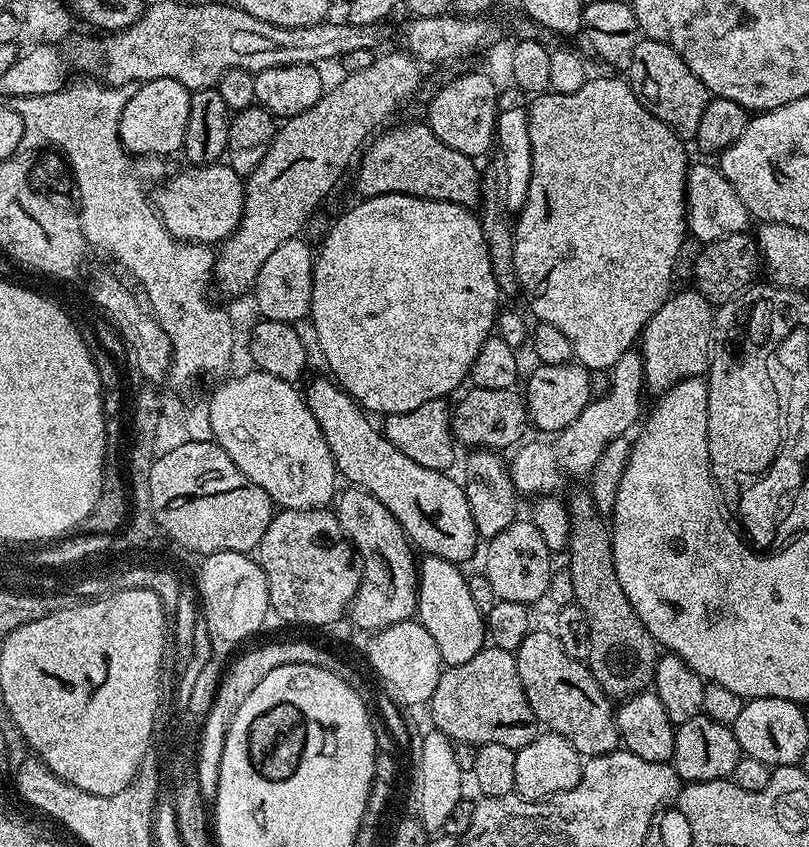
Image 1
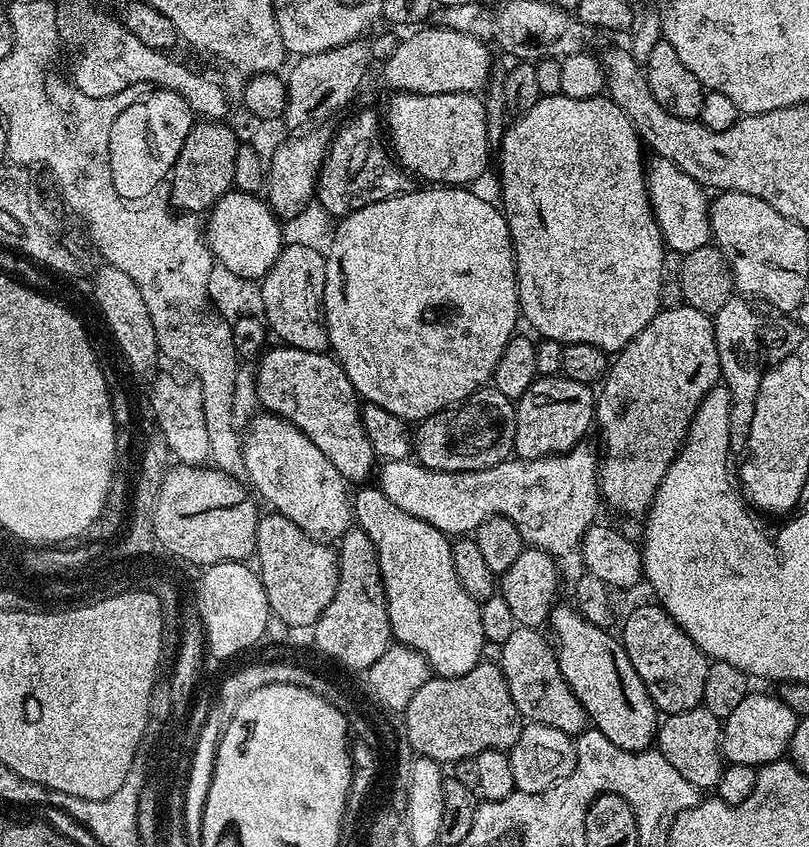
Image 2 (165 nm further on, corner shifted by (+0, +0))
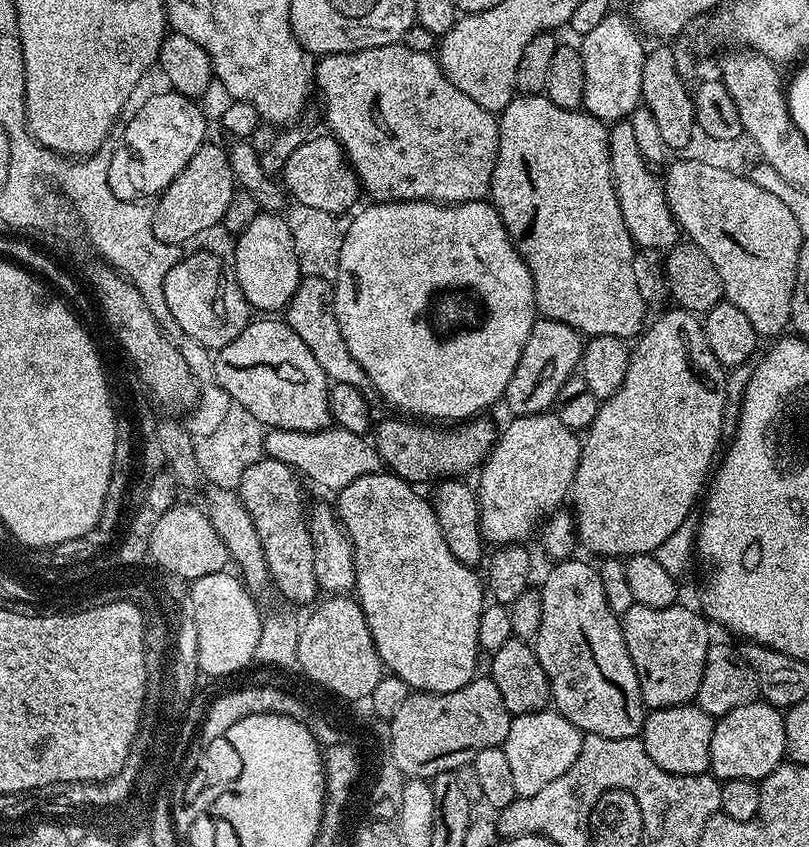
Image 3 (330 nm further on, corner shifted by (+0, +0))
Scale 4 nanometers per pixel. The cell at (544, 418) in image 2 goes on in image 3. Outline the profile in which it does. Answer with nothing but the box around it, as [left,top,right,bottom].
[478,411,581,545]

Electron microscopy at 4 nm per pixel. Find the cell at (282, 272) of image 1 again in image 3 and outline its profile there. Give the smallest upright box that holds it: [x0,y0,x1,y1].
[286,276,373,393]

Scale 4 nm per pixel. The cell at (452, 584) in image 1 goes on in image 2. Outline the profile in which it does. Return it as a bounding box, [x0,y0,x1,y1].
[354,486,486,676]

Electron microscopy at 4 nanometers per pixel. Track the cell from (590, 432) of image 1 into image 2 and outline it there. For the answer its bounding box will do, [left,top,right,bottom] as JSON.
[378,442,602,558]

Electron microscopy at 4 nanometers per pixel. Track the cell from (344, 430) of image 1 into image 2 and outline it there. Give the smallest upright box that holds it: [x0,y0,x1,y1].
[254,346,378,485]

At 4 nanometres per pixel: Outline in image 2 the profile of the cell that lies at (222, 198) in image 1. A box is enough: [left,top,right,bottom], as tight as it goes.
[206,190,286,282]

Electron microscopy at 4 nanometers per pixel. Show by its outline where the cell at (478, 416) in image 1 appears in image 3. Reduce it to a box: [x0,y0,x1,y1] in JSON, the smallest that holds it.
[370,414,498,486]

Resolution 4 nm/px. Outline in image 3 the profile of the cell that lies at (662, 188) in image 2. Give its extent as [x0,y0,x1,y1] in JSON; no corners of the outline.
[608,119,682,249]

